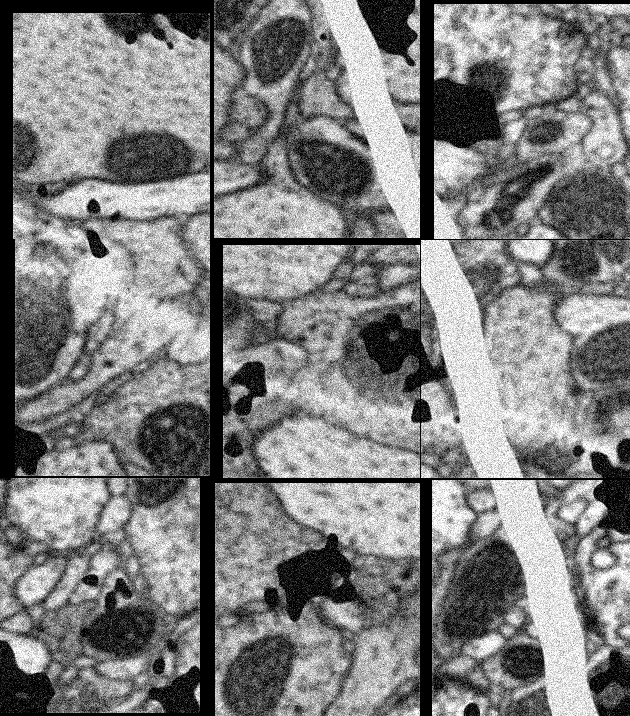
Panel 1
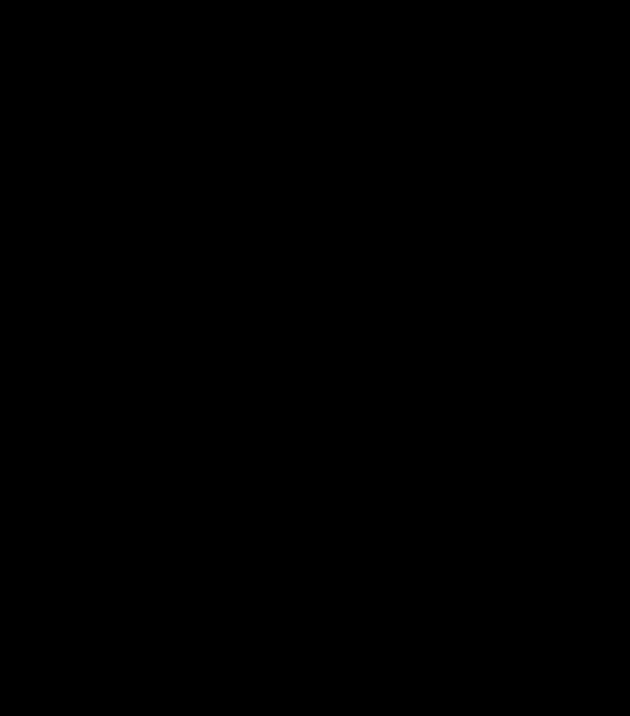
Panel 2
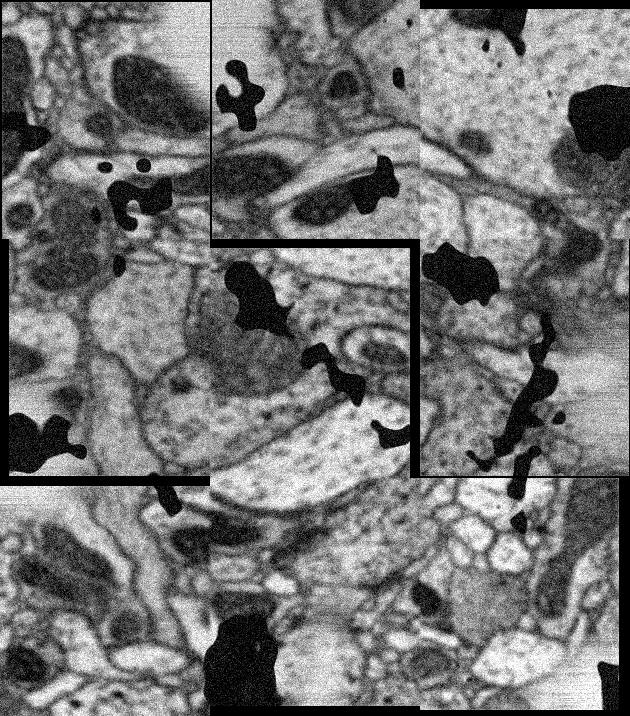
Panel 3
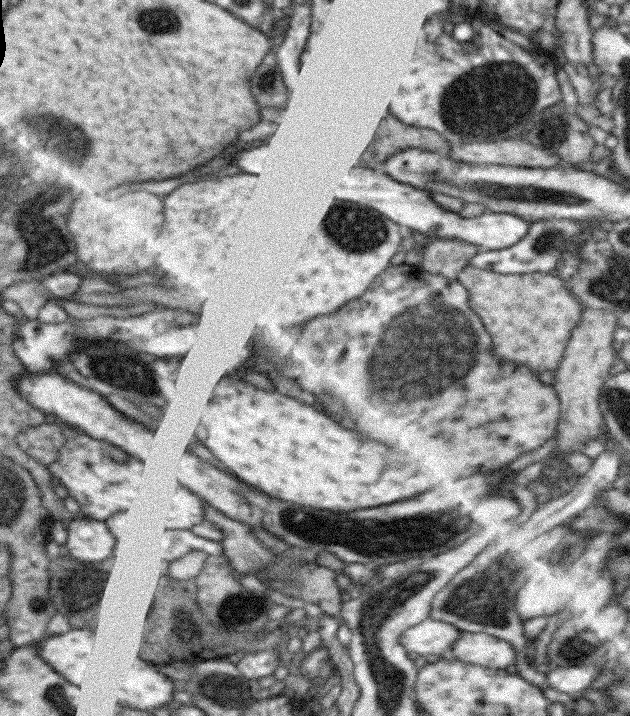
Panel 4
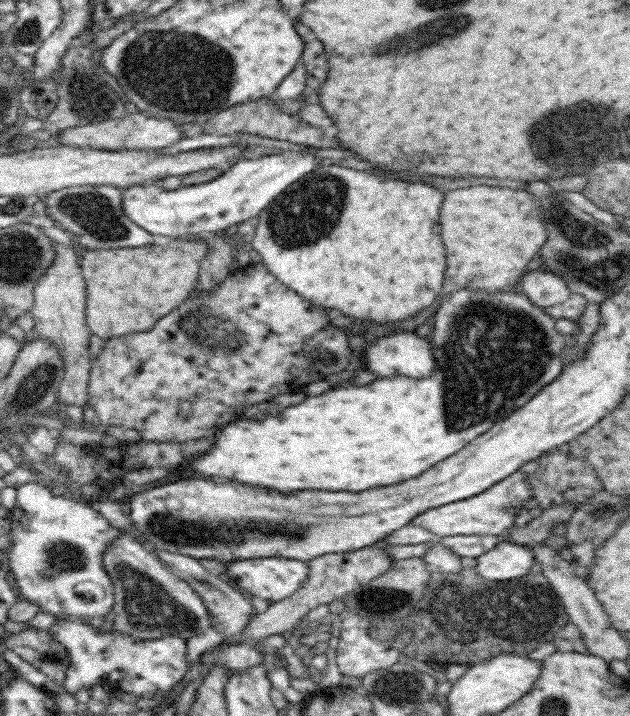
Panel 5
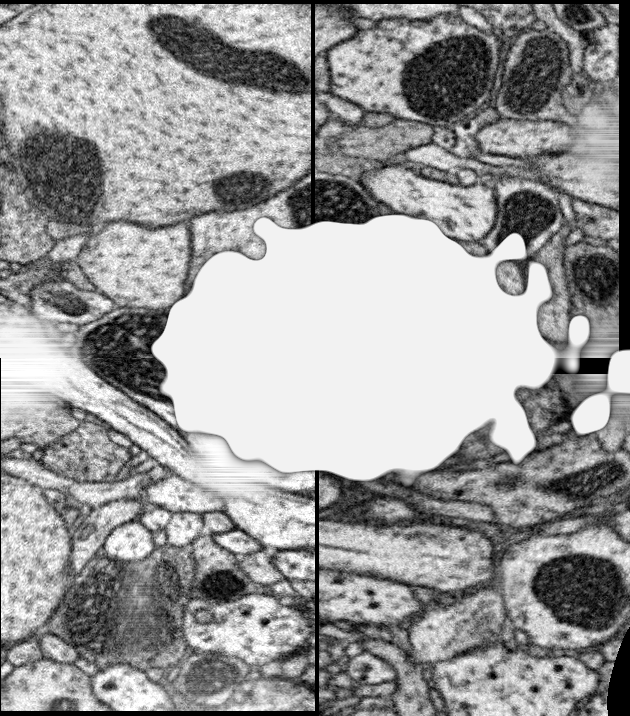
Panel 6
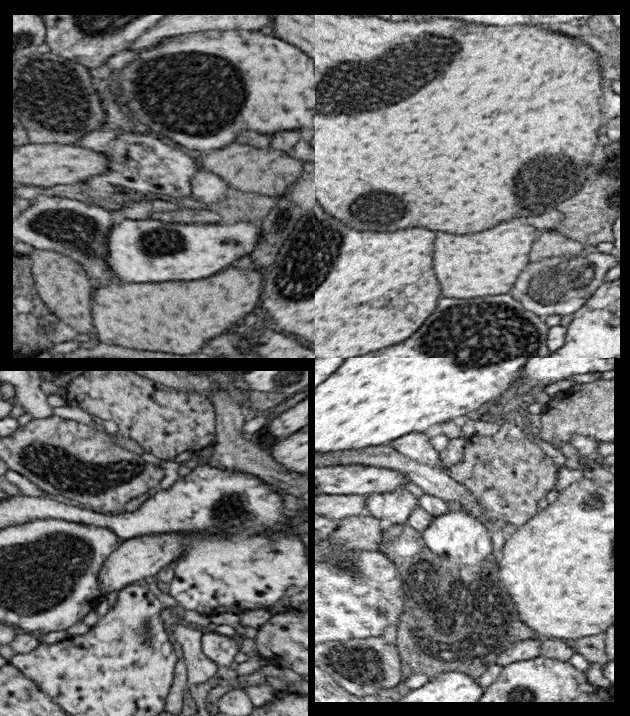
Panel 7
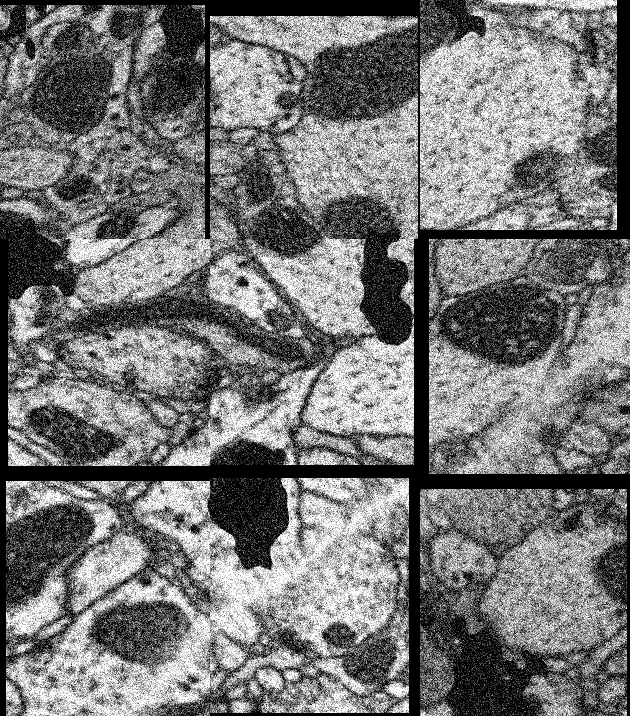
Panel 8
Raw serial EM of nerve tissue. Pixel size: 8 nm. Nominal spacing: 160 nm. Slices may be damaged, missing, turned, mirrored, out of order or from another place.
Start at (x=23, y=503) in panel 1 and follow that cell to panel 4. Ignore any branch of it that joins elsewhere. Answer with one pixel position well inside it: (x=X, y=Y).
(x=103, y=479)

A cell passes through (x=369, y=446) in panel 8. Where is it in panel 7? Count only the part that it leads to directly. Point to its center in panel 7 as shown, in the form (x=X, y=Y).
(x=414, y=445)

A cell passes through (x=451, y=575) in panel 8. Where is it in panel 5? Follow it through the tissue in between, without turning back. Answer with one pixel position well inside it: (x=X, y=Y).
(x=504, y=561)

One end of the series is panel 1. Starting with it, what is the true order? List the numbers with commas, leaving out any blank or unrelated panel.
1, 3, 4, 5, 6, 7, 8

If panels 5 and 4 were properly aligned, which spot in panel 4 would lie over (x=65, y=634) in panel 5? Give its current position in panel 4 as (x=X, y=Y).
(x=577, y=624)

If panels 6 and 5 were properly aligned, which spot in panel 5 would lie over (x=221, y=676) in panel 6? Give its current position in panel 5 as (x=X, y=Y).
(x=370, y=685)

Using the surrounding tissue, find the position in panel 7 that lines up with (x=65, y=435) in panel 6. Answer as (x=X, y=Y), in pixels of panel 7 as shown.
(x=544, y=440)

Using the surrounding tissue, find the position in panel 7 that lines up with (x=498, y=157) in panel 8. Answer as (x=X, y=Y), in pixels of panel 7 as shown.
(x=500, y=174)

